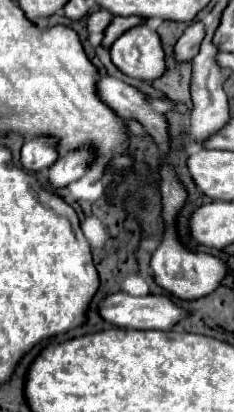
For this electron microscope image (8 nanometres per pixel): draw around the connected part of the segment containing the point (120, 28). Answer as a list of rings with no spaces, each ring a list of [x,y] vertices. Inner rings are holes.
[[[114,16],[112,22],[110,22],[110,26],[104,30],[104,38],[102,38],[100,46],[102,46],[102,48],[110,48],[110,46],[114,44],[114,40],[116,40],[118,36],[122,36],[130,26],[138,26],[138,24],[142,24],[142,22],[144,22],[144,20],[140,20],[140,18],[136,18],[136,16],[130,16],[130,18]]]

